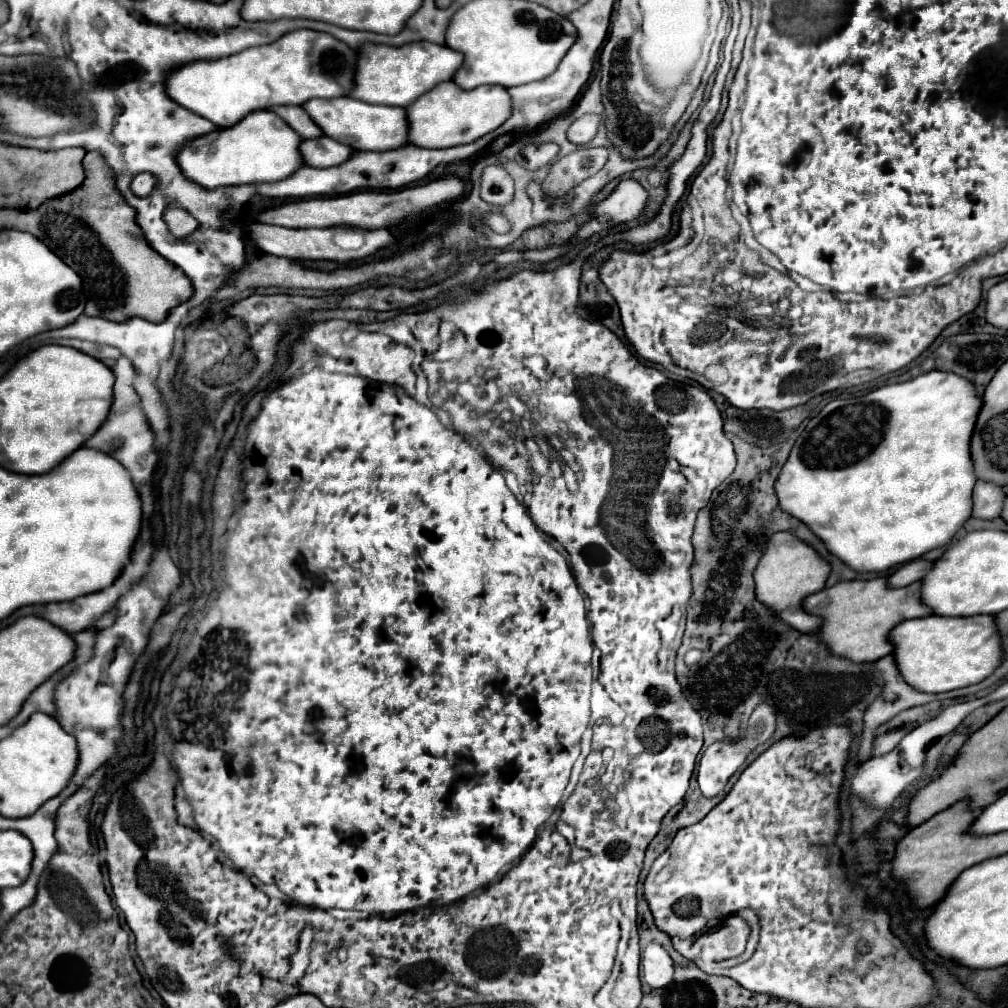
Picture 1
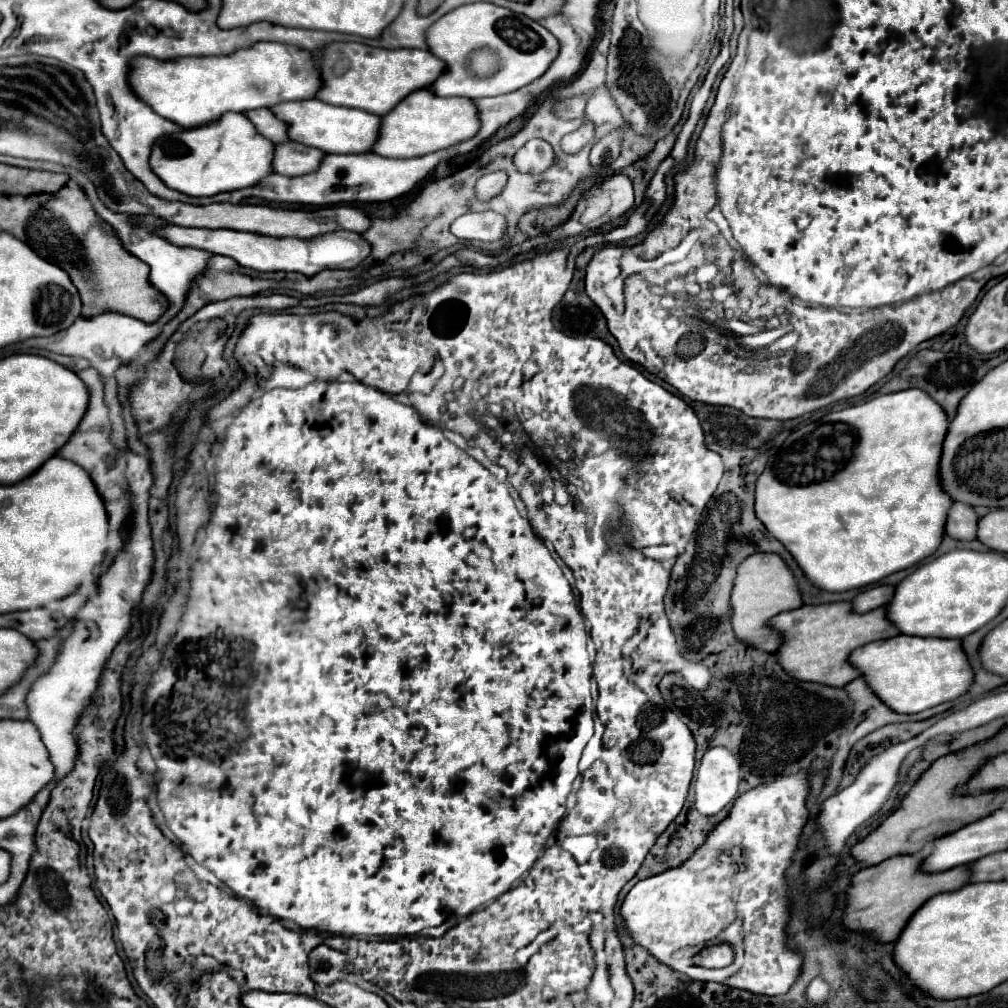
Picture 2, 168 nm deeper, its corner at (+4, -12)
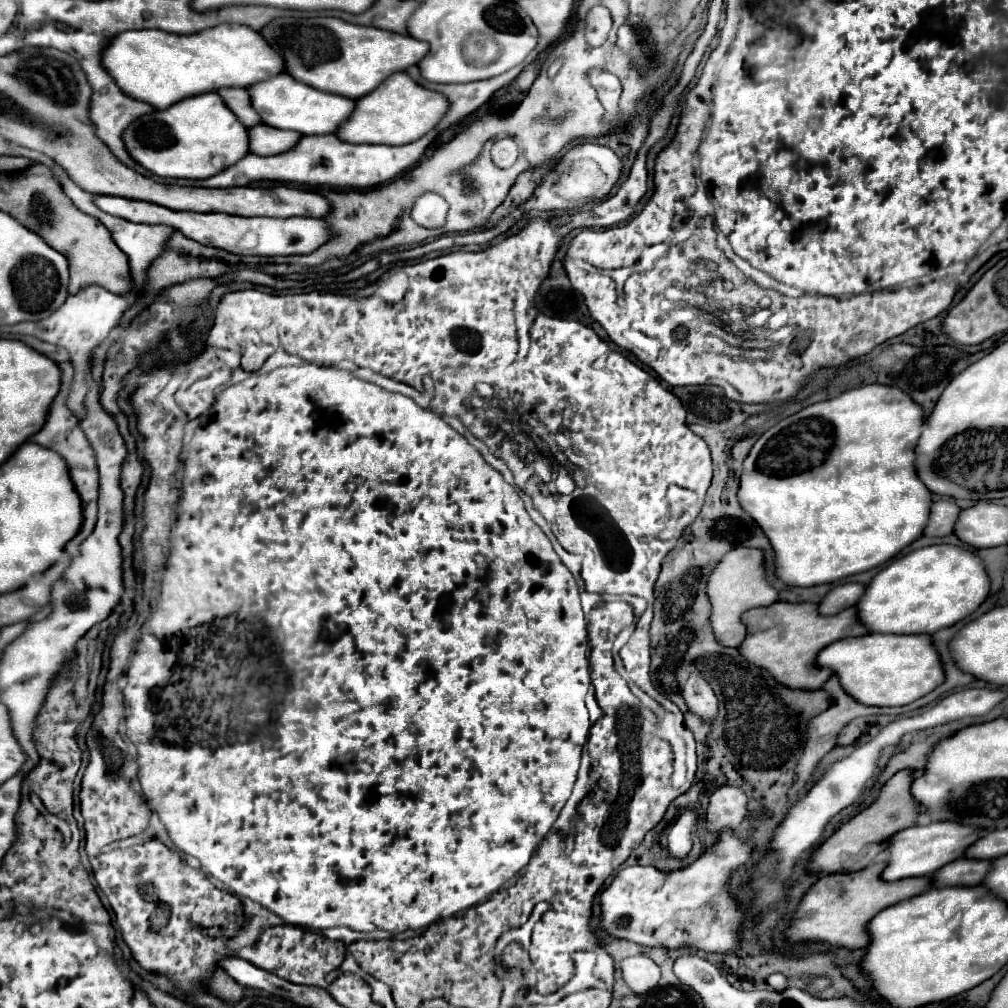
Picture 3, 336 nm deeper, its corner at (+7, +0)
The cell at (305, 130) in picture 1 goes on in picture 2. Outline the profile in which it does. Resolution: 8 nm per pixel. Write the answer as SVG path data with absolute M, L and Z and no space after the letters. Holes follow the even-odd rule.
M259 108L257 112L245 112L245 116L255 124L255 128L257 128L265 138L273 140L275 144L289 142L285 122L281 122L279 118L275 118L275 114L273 114L271 110Z

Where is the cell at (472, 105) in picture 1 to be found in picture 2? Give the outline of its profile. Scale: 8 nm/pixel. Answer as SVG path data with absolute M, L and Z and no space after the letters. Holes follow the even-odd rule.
M417 90L381 120L381 136L373 152L389 158L417 158L471 140L479 126L479 108L471 98L441 98L429 90Z

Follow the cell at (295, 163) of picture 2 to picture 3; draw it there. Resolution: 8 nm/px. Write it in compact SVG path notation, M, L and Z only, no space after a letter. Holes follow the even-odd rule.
M258 124L258 128L250 128L250 152L258 156L274 156L290 150L298 140L298 132L270 128L266 124Z

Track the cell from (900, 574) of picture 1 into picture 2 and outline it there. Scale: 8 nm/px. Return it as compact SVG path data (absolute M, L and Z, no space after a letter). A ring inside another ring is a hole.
M889 584L869 588L869 590L861 592L861 594L853 600L853 610L859 612L859 614L871 612L873 608L879 608L879 606L885 606L887 602L891 602L893 594L895 594L895 586L889 586Z

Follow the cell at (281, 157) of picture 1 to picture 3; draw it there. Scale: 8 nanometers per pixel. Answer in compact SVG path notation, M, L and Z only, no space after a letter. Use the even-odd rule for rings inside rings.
M208 92L206 96L182 100L182 104L174 104L174 108L154 110L136 118L124 132L124 144L132 160L152 174L202 180L222 172L248 154L248 130L242 128L238 118L222 104L218 92Z

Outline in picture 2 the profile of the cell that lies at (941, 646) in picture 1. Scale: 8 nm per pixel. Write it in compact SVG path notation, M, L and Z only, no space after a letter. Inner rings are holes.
M893 636L889 640L877 640L857 648L849 656L881 700L895 712L923 712L943 702L951 702L963 696L973 680L973 668L965 656L963 642L957 638L919 638L919 636Z

